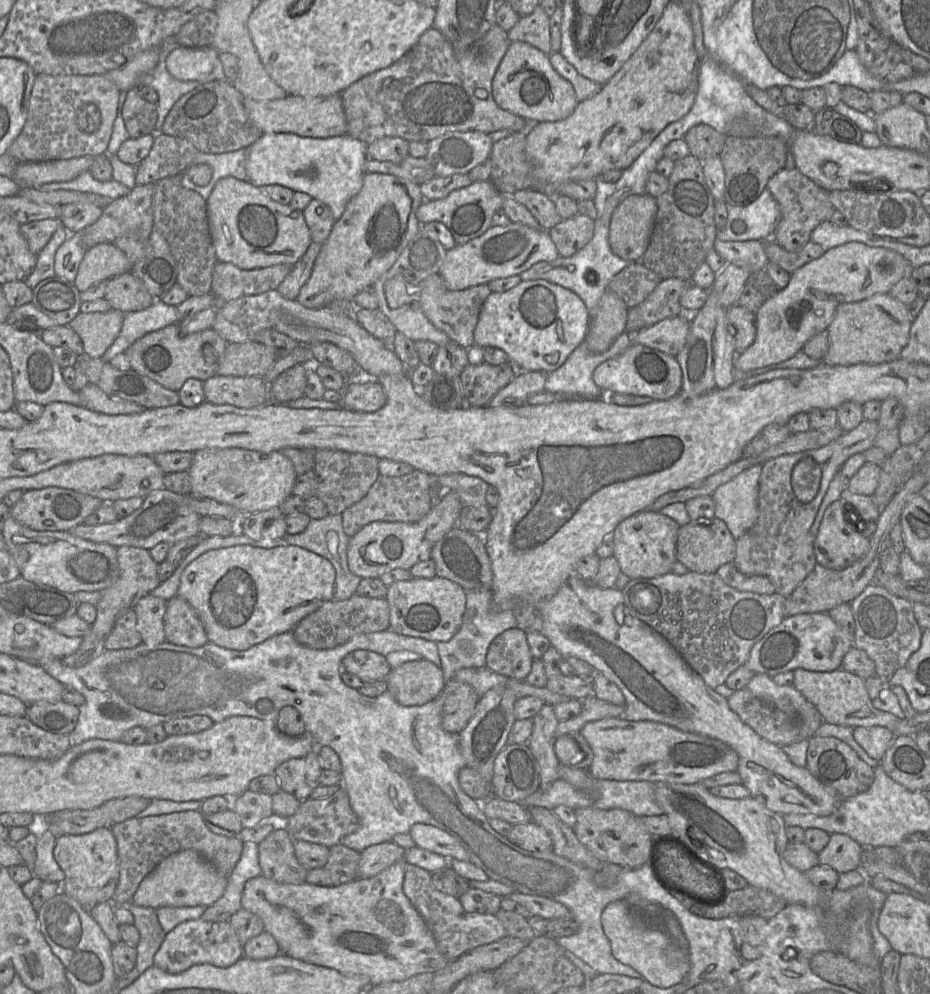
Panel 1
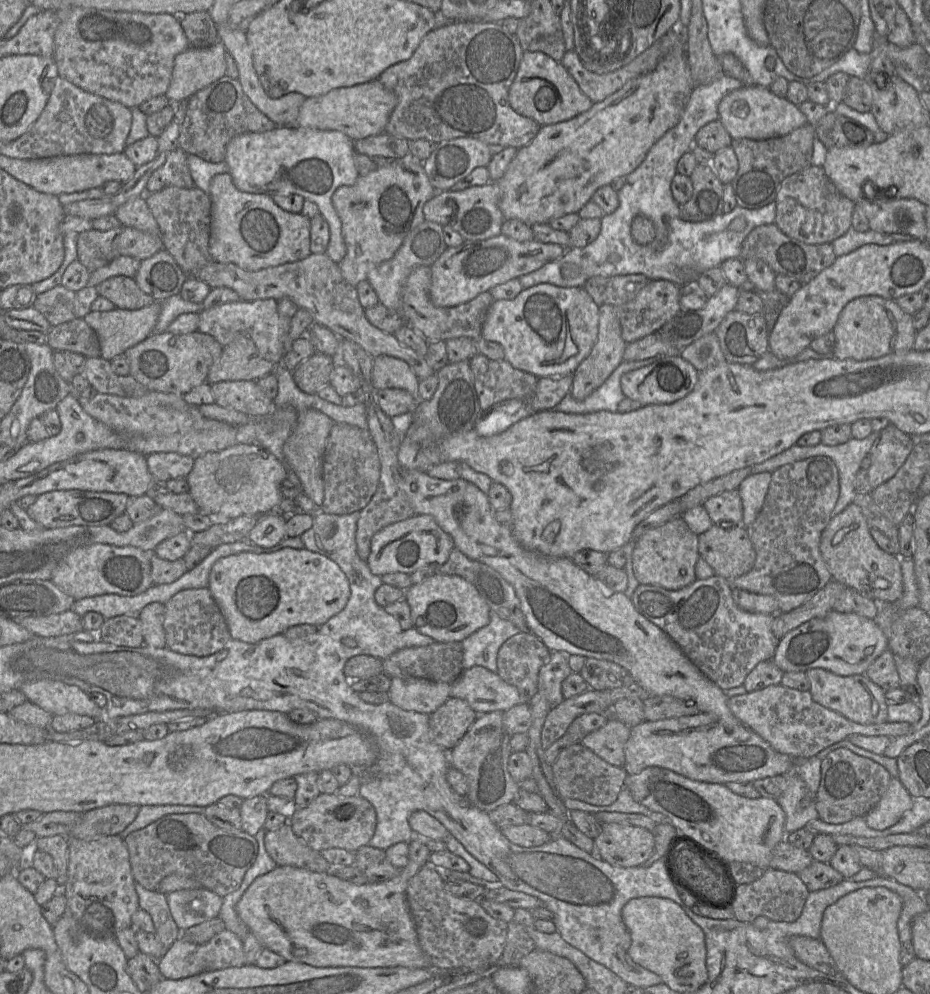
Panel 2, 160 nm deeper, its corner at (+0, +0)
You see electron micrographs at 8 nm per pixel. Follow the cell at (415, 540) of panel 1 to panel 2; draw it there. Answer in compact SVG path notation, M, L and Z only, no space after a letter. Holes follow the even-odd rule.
M415 514L375 533L371 539L371 551L366 562L371 572L378 576L392 572L410 575L423 567L438 568L447 561L454 547L453 538L431 515Z

